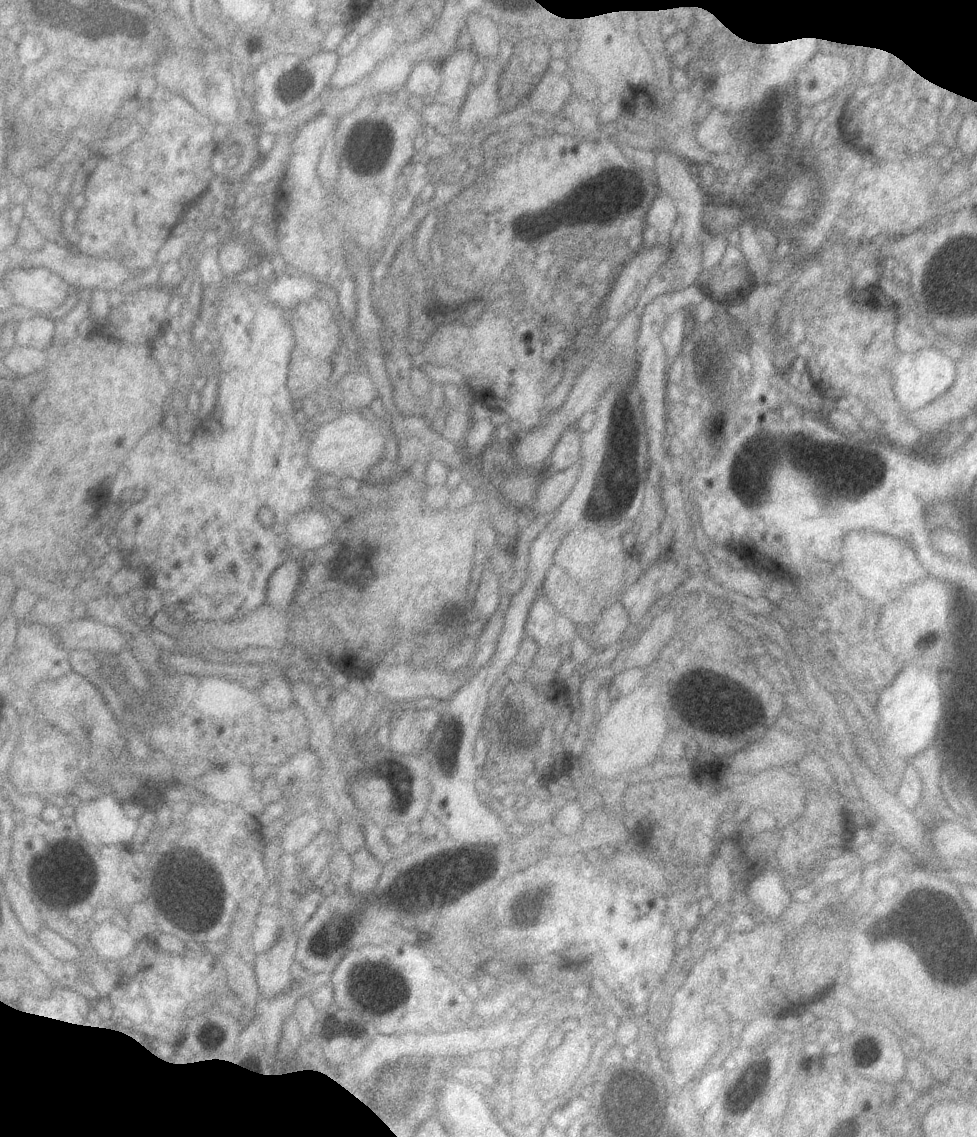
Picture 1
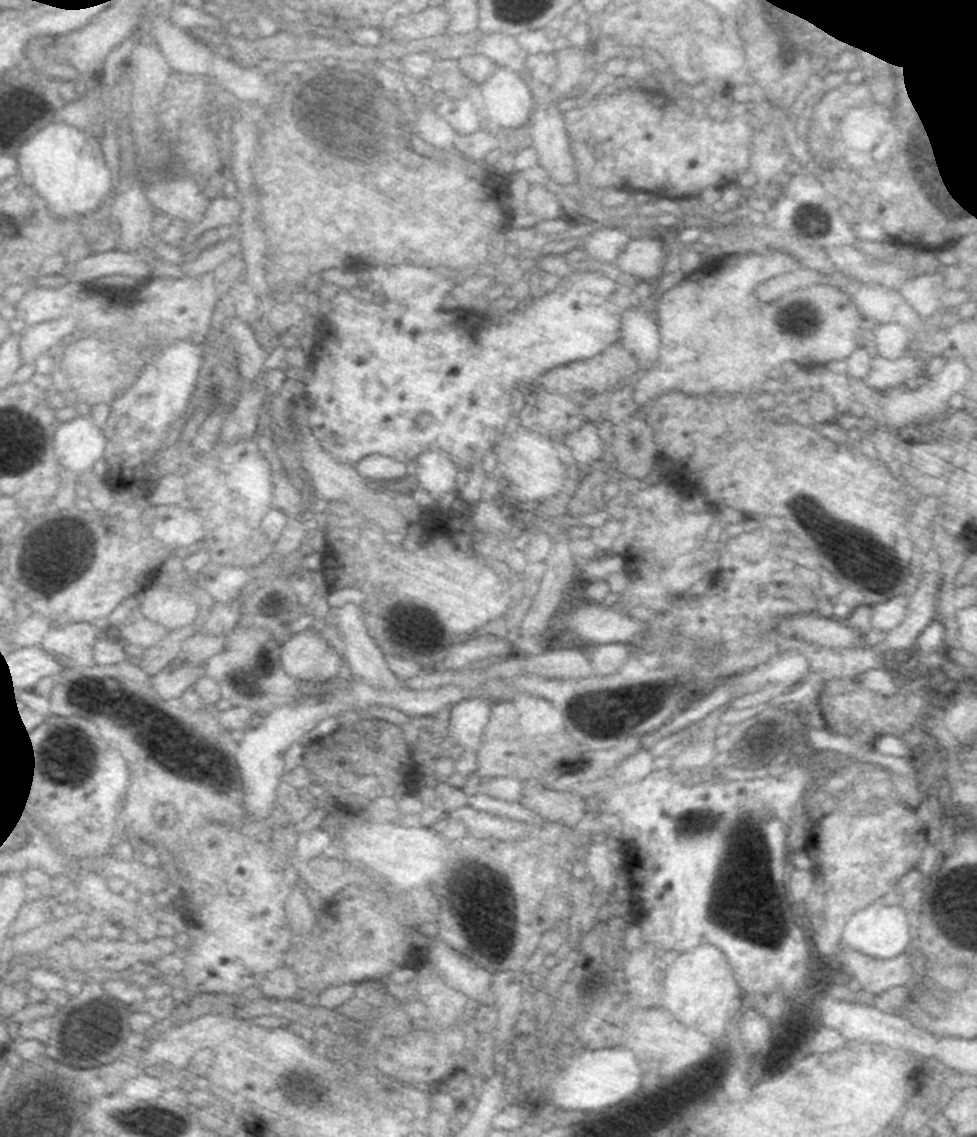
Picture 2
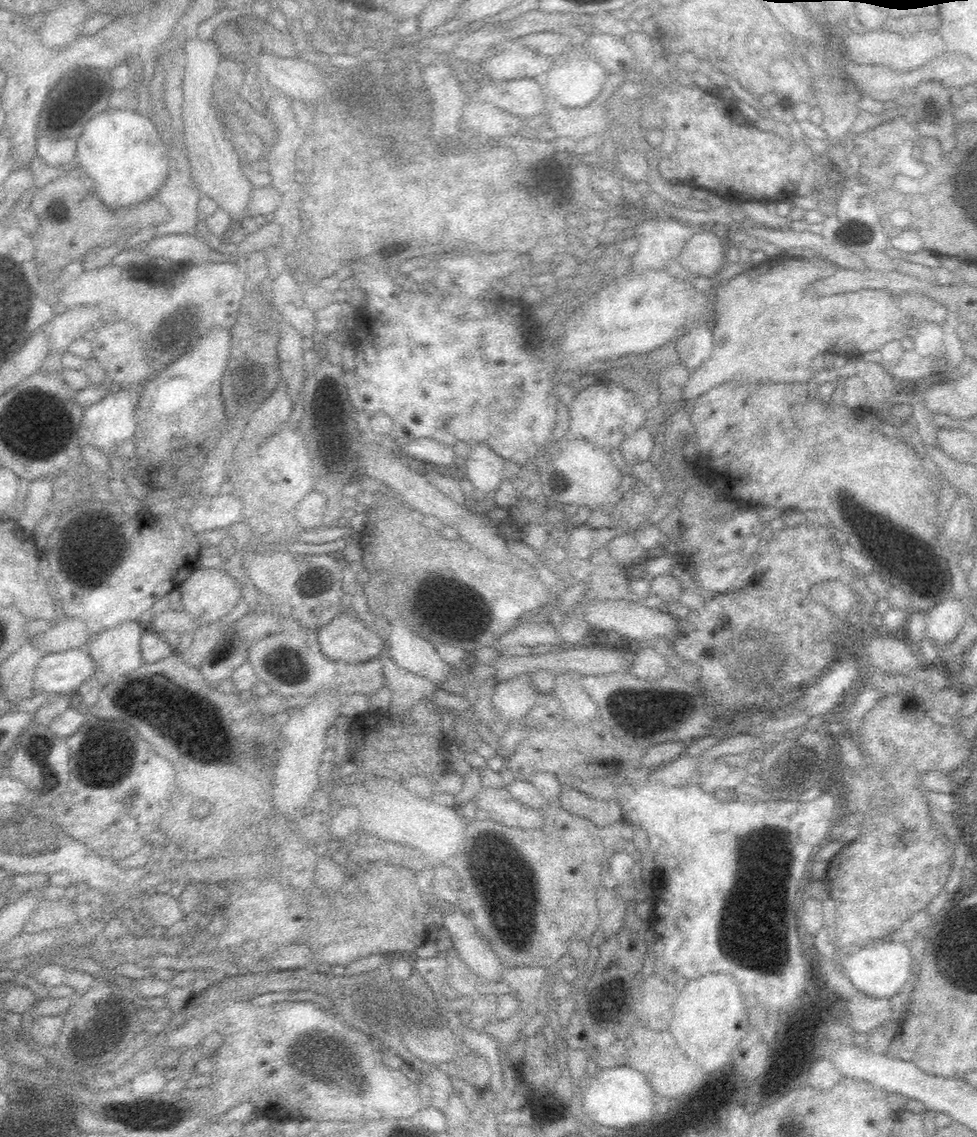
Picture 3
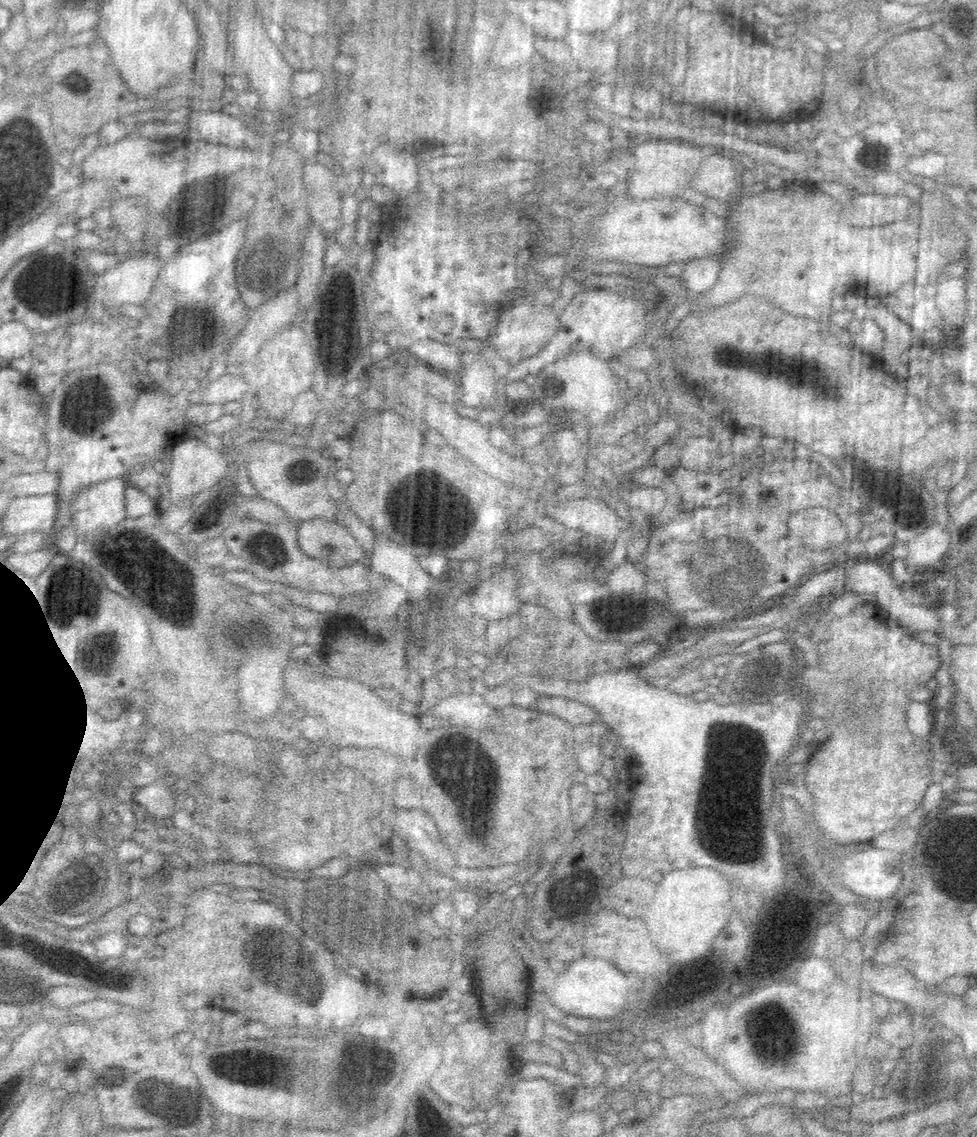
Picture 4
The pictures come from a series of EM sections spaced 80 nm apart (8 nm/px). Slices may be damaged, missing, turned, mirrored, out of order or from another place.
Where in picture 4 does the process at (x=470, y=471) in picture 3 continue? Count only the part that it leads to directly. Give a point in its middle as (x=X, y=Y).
(x=480, y=381)

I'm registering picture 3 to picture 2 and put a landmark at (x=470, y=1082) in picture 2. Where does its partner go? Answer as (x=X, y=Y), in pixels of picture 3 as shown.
(x=487, y=1070)

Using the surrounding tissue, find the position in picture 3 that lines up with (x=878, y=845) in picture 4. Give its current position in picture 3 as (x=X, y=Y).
(x=893, y=942)

